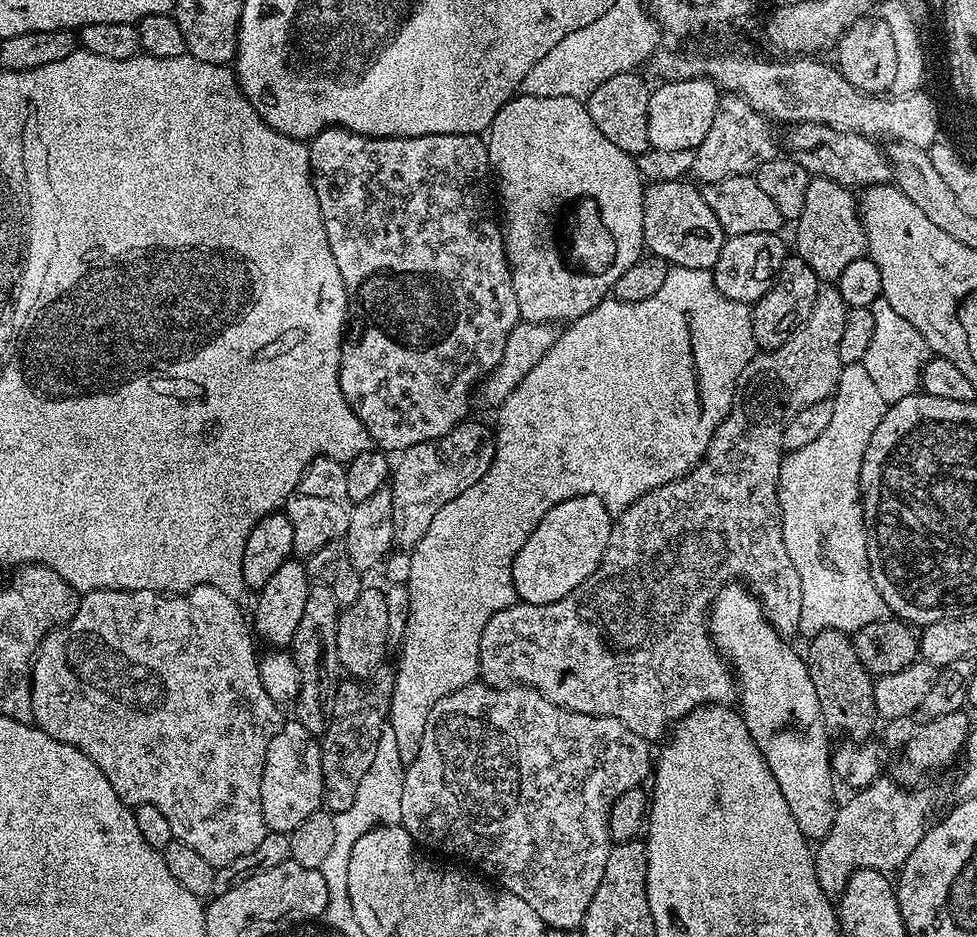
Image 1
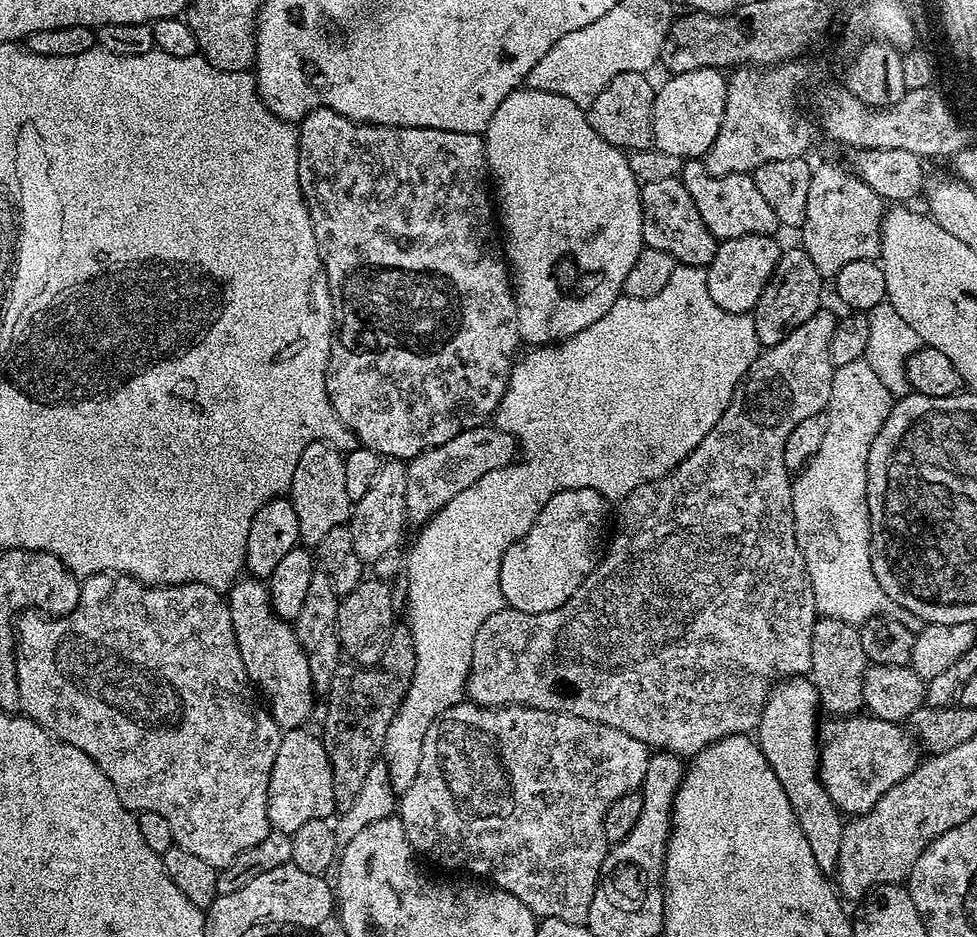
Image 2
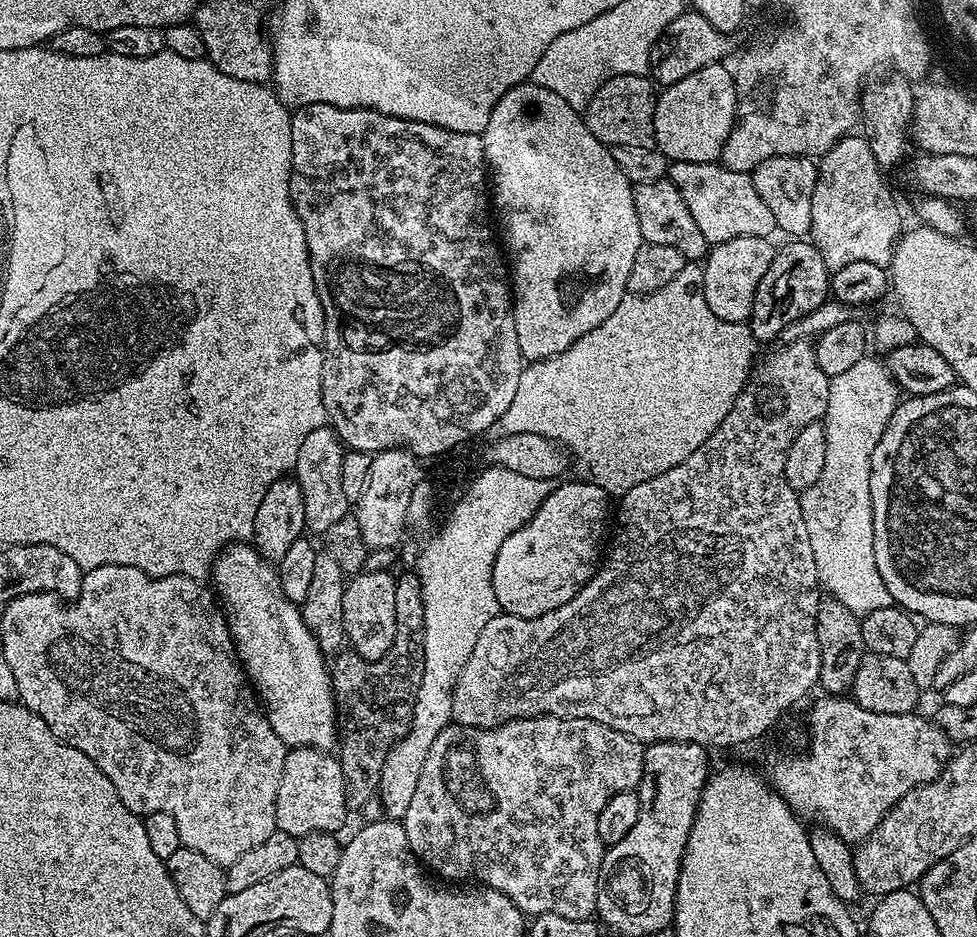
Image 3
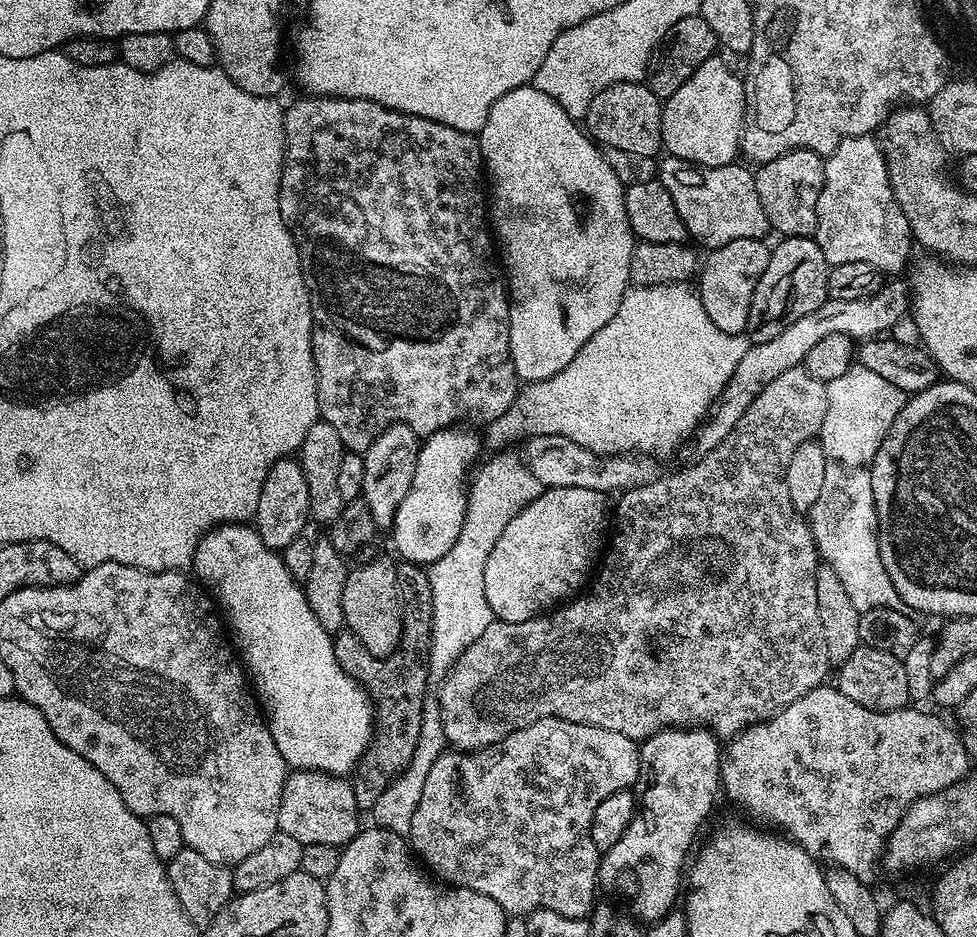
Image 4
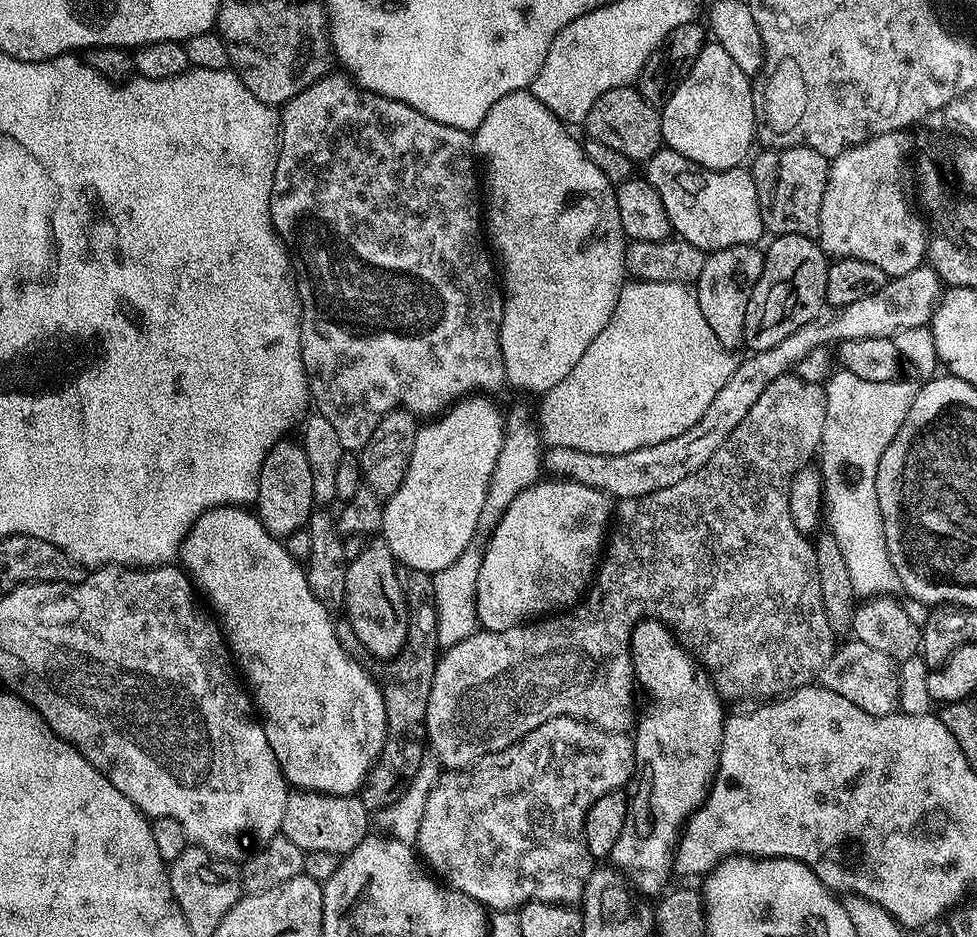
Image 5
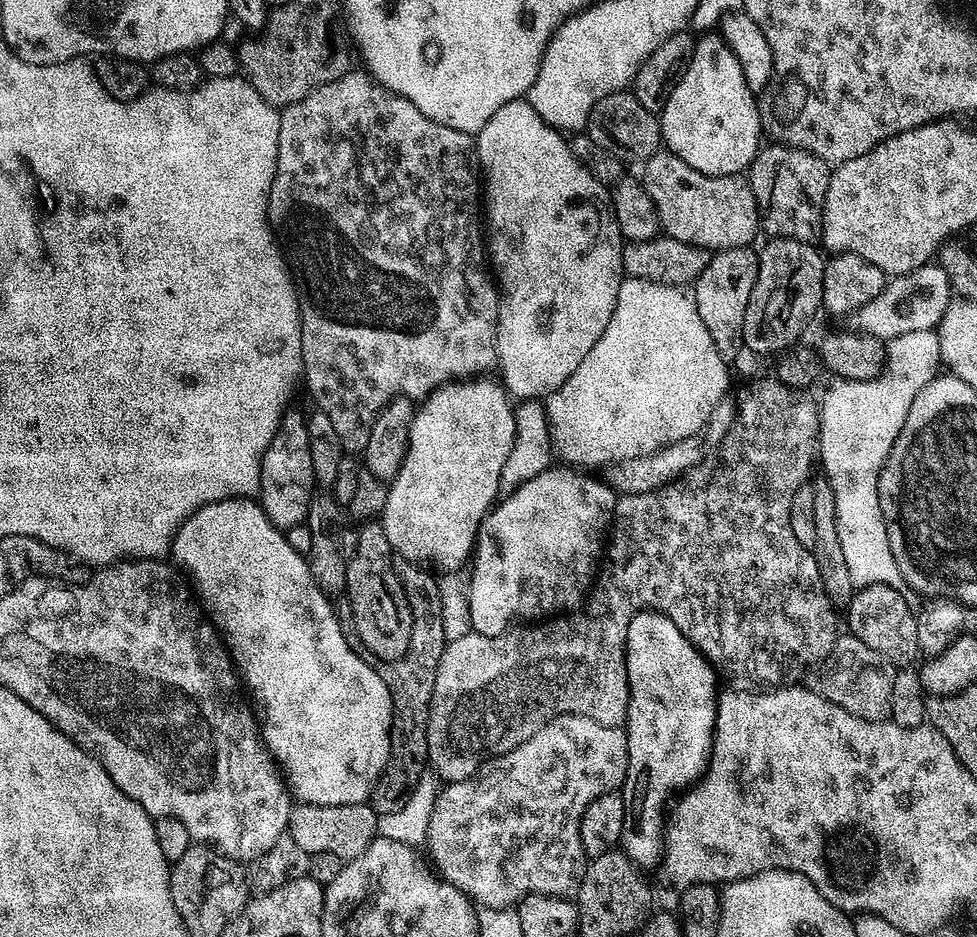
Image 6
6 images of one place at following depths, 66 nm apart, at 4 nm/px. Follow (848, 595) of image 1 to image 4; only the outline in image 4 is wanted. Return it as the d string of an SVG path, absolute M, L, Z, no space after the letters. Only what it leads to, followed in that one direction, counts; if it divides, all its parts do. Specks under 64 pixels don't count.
M859 366L846 370L846 374L834 378L826 387L826 418L818 437L826 454L826 479L822 481L822 495L806 516L819 559L842 578L850 602L854 602L861 613L875 608L900 608L898 590L894 590L894 582L890 582L890 574L886 574L882 566L872 463L878 446L882 446L886 434L894 426L894 418L898 418L906 402L906 393L886 382L886 378L878 378L872 370Z

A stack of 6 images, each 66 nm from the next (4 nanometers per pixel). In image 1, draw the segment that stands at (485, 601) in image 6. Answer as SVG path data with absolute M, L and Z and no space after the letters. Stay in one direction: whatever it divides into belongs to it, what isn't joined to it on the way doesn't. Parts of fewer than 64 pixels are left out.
M575 496L566 502L558 502L543 518L538 522L538 526L526 538L522 550L514 558L512 567L512 581L517 597L525 604L549 604L558 602L558 598L566 598L570 590L582 586L594 570L602 562L602 554L606 554L606 546L610 542L612 533L613 513L606 510L606 506L598 498L593 496Z

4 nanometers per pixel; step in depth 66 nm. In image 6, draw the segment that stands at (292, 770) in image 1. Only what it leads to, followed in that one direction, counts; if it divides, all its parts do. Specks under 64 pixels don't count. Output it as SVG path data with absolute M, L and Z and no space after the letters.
M300 802L293 807L288 816L287 835L302 846L307 852L329 852L338 854L344 861L353 860L371 840L376 839L376 818L378 813L372 809L371 803L322 805Z

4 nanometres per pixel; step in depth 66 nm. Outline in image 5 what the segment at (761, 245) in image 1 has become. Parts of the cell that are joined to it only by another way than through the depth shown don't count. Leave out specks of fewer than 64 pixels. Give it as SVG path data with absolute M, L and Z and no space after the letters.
M743 244L705 255L702 274L694 285L702 318L714 330L714 338L729 350L739 349L744 343L746 306L750 306L750 294L764 269L764 252L758 249L756 244Z

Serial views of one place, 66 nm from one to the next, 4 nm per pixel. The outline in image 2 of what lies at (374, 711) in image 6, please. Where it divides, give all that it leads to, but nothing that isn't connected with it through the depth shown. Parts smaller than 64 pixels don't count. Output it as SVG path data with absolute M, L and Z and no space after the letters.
M241 578L228 589L226 599L238 650L242 654L242 666L246 666L246 674L253 685L266 697L277 726L287 730L307 725L314 695L310 662L298 642L295 627L287 619L279 618L272 608L267 583L260 578Z

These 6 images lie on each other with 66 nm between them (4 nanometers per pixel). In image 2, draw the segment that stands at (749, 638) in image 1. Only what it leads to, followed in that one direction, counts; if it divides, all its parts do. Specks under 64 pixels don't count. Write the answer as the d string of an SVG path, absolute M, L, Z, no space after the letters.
M804 676L781 679L769 691L768 701L760 712L758 743L766 762L770 762L774 774L778 774L786 798L790 798L790 806L802 826L802 834L806 834L806 842L810 842L810 850L814 850L814 858L821 868L832 870L840 857L846 820L825 790L824 783L818 779L822 739L818 724L816 728L819 708L820 699L811 679Z

